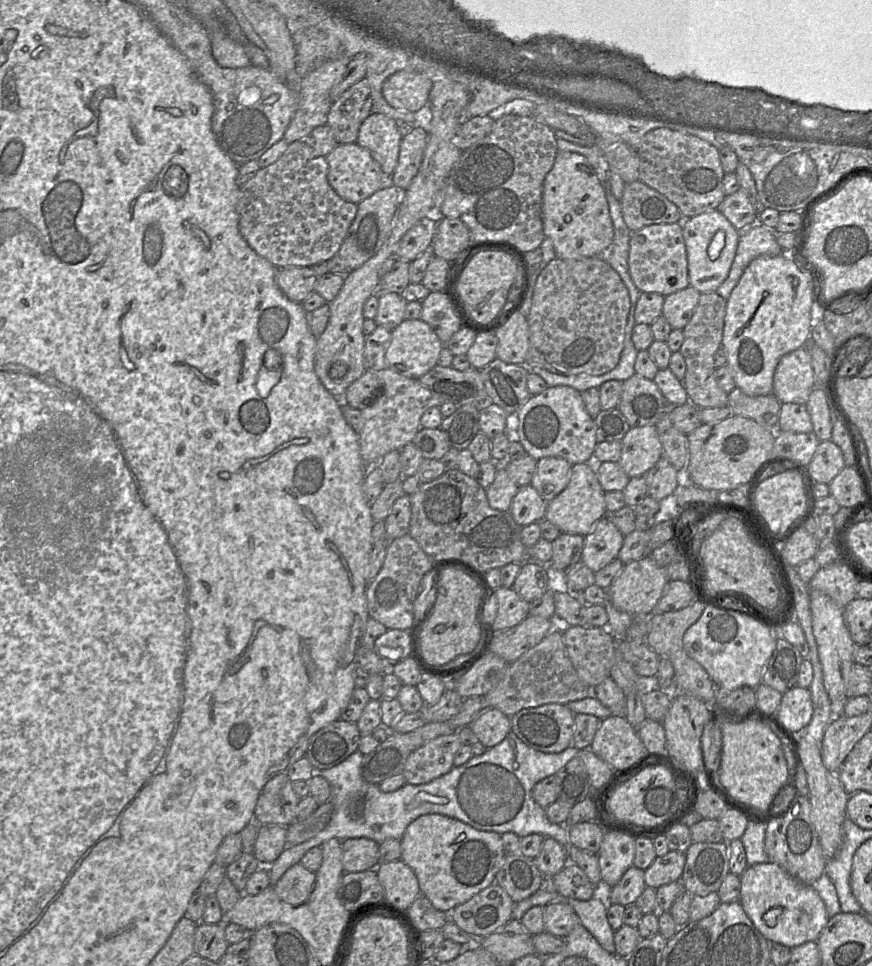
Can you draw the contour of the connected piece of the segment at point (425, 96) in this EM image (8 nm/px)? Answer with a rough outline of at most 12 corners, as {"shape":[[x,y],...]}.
{"shape":[[400,70],[384,82],[390,106],[416,112],[429,100],[431,80]]}

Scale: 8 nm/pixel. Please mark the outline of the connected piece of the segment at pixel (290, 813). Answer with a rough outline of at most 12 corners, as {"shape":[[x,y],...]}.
{"shape":[[287,774],[263,787],[259,825],[289,826],[301,798]]}

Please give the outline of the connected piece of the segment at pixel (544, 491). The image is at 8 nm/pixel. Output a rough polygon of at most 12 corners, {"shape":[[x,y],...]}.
{"shape":[[541,458],[530,485],[549,502],[568,485],[572,465]]}

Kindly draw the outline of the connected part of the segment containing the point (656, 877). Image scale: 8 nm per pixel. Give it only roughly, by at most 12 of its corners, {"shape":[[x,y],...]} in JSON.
{"shape":[[670,850],[644,870],[659,888],[682,877],[685,852]]}

